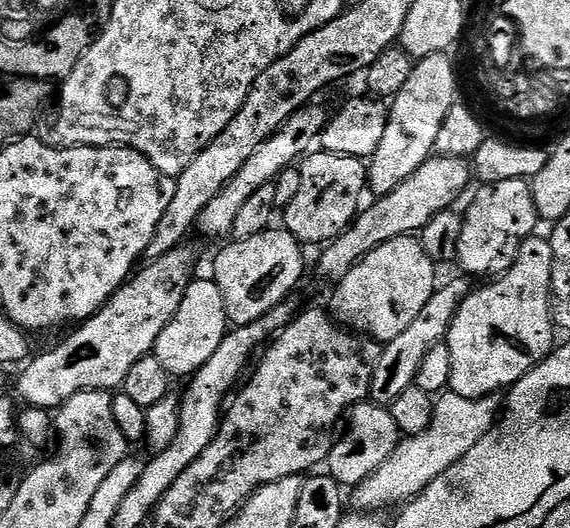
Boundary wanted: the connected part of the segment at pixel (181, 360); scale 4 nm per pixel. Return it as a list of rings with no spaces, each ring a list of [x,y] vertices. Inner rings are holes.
[[[194,278],[183,294],[183,302],[179,302],[179,310],[167,322],[167,326],[159,334],[155,355],[159,362],[163,362],[163,370],[169,372],[170,377],[192,377],[219,350],[219,342],[223,342],[227,331],[227,317],[223,294],[219,290],[216,280],[212,278]]]

